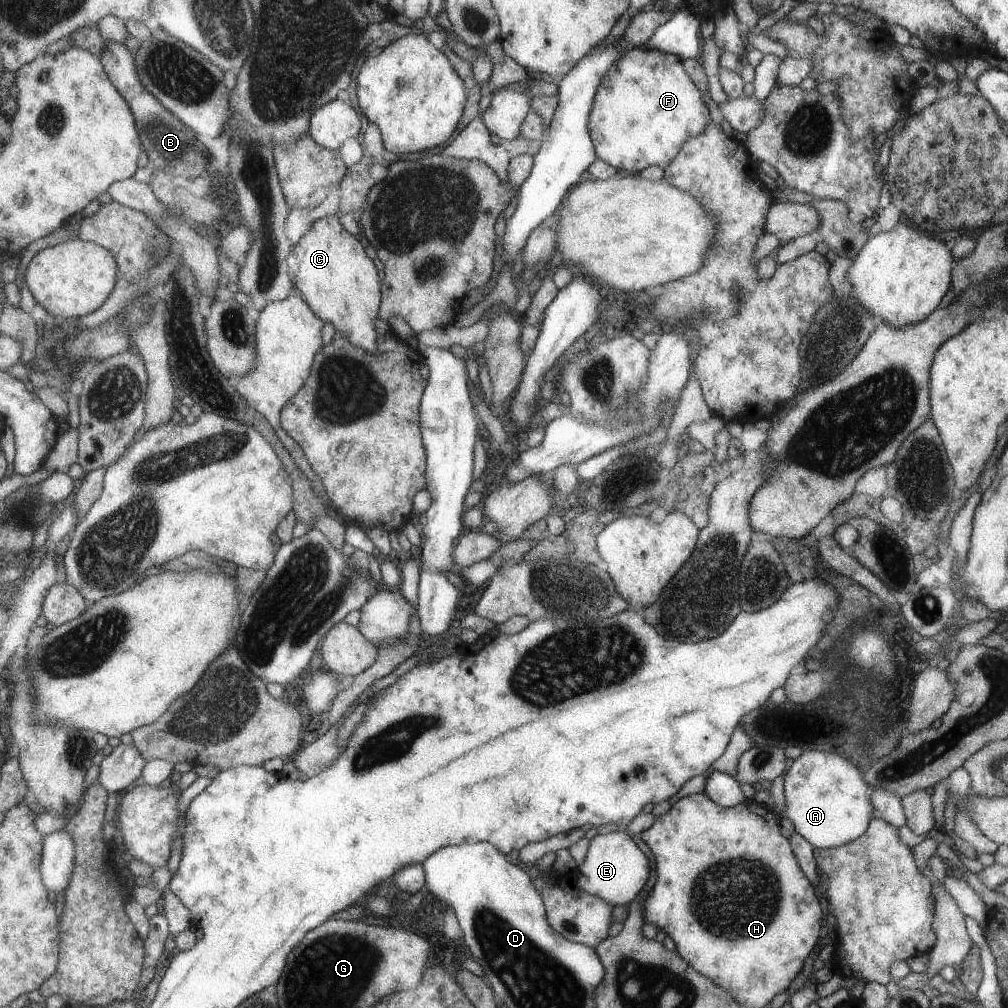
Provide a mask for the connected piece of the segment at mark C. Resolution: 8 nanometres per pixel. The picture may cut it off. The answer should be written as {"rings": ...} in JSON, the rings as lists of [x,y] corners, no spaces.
{"rings":[[[337,214],[317,217],[310,229],[297,240],[291,251],[295,272],[293,275],[294,291],[297,292],[308,306],[322,321],[333,324],[350,343],[363,347],[370,353],[376,353],[376,330],[373,318],[379,310],[379,278],[373,262],[363,252],[363,246],[345,230]]]}

